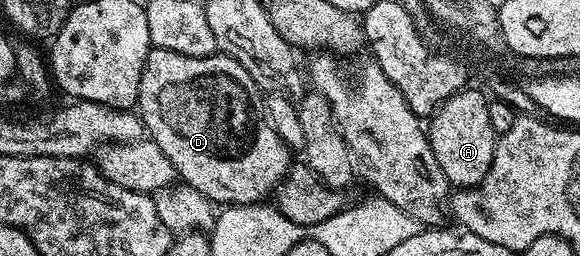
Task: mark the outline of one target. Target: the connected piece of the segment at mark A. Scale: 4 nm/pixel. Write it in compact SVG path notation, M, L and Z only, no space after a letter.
M467 87L455 97L448 98L442 108L429 118L430 146L436 155L436 163L440 163L440 171L444 171L451 186L476 186L485 179L492 167L496 134L488 115L489 106L488 97L477 93L473 87Z

